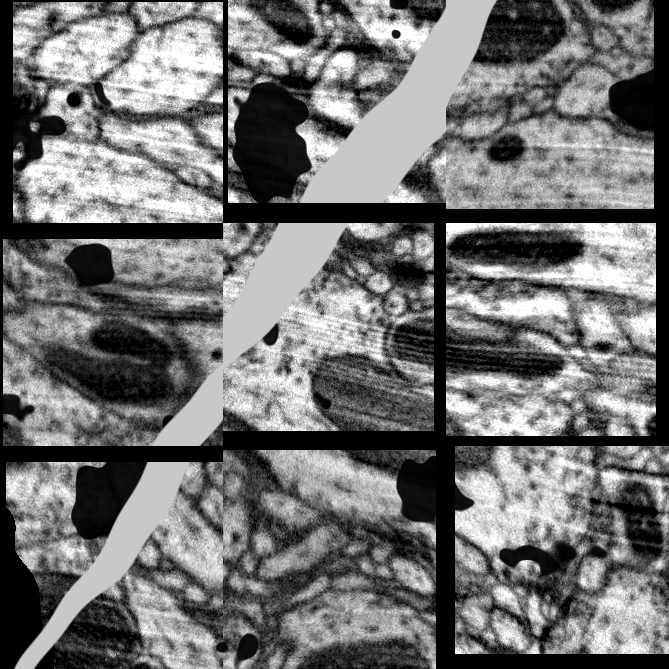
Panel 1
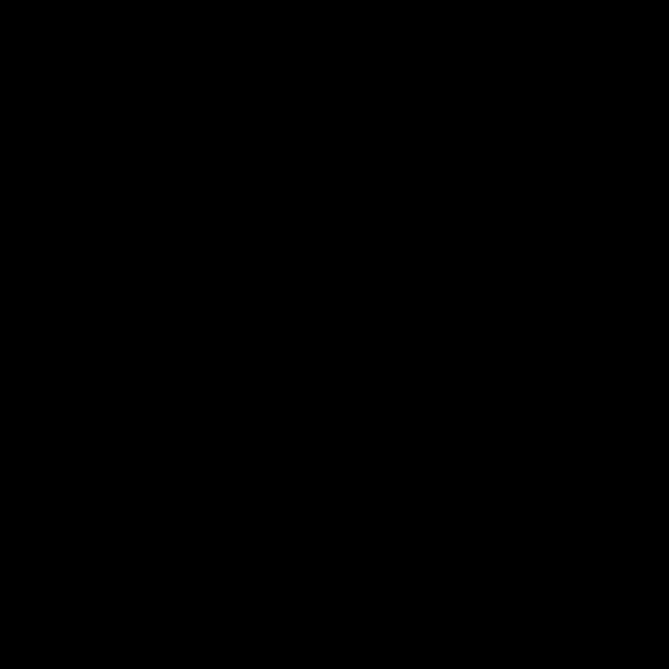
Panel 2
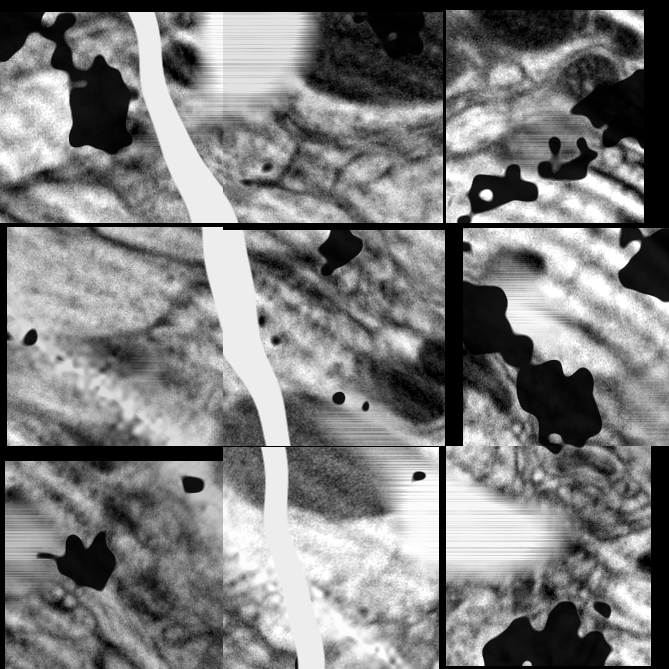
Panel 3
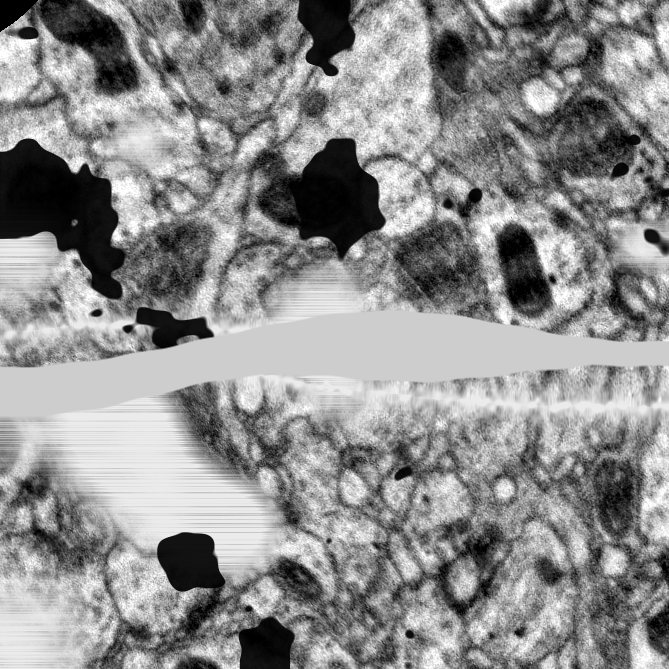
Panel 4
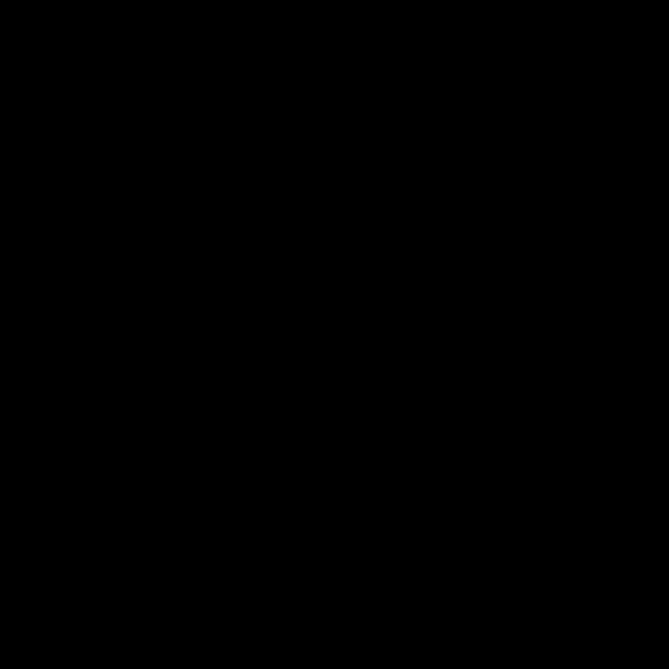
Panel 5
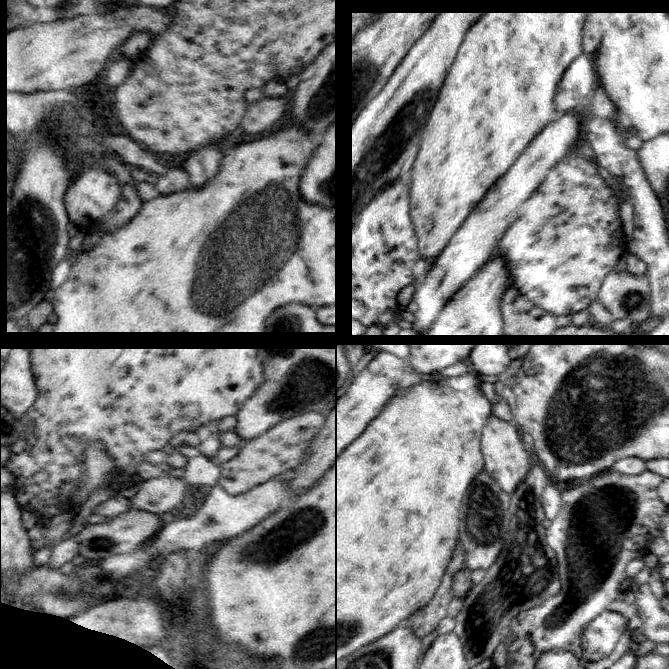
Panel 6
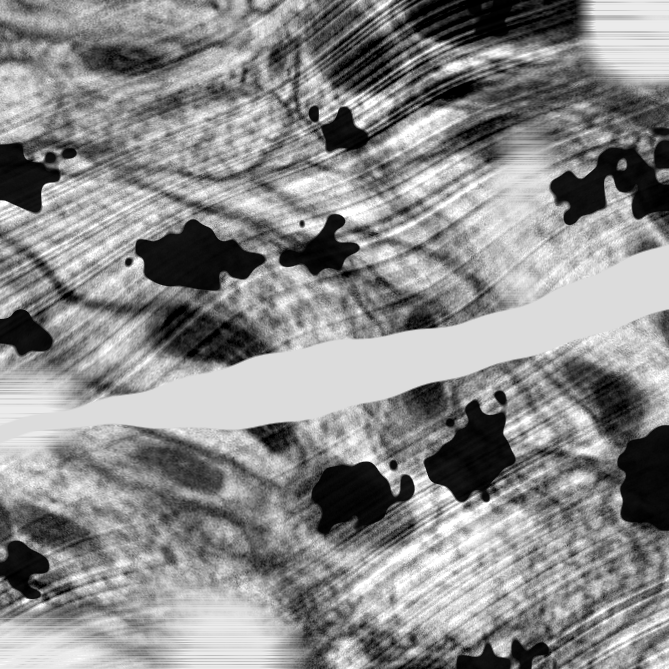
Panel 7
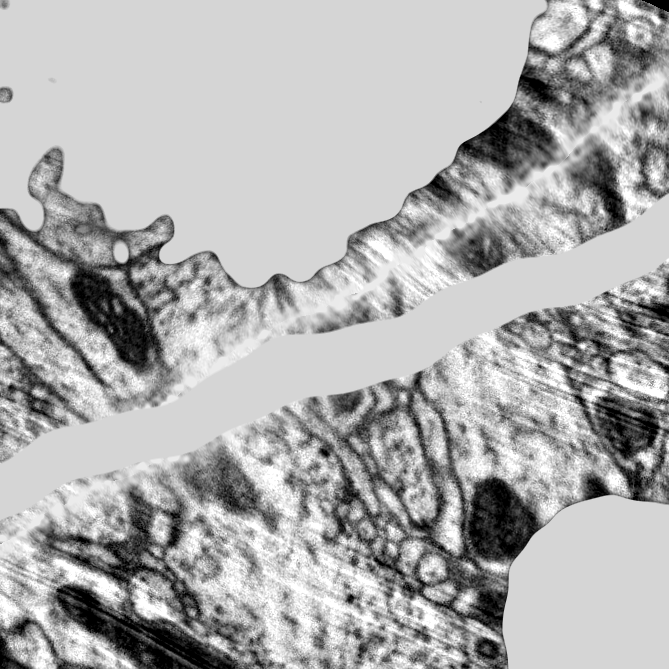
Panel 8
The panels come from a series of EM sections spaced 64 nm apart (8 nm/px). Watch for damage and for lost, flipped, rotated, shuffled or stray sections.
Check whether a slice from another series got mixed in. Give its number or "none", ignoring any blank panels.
4

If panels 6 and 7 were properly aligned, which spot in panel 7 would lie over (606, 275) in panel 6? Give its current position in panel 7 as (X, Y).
(260, 99)

